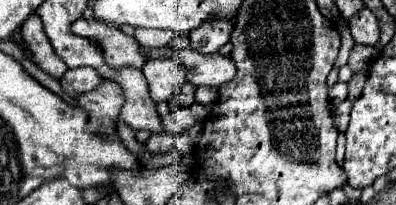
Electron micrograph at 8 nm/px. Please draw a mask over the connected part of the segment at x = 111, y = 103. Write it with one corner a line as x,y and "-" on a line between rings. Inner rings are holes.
104,79
94,91
80,95
78,103
88,113
92,131
98,135
116,133
116,119
124,105
122,87
116,81

